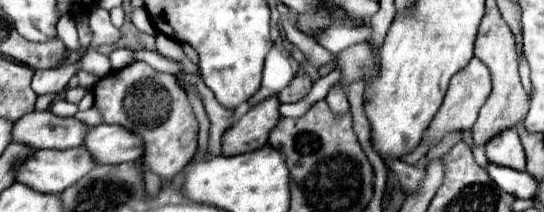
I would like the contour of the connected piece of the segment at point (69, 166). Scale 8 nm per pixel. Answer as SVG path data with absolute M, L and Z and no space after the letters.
M87 148L37 150L17 170L17 182L37 188L37 192L61 194L77 180L87 176L97 162Z

